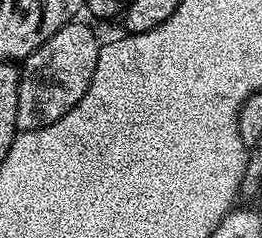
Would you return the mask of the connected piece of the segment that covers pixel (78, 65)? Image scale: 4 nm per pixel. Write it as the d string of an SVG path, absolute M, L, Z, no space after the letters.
M82 19L69 21L52 39L48 39L32 55L24 58L20 65L18 78L18 102L16 103L16 123L19 130L46 129L56 123L88 91L92 83L92 74L96 72L96 59L100 40L82 22Z

